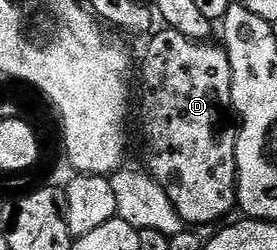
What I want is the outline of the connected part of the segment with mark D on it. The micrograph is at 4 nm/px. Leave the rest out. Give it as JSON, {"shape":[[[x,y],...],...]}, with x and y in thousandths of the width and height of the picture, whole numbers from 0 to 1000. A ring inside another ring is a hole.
{"shape":[[[606,112],[574,120],[534,156],[538,188],[527,192],[523,236],[509,248],[509,520],[523,532],[516,664],[574,752],[603,776],[632,848],[668,896],[726,912],[711,904],[755,904],[783,884],[794,892],[823,876],[823,856],[856,824],[863,488],[841,436],[841,324],[827,228],[794,180],[755,184],[769,176],[708,168],[700,152],[675,152]]]}

